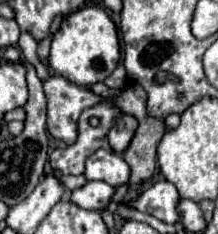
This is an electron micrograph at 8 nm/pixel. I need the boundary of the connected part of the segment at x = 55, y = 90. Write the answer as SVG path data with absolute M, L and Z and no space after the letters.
M58 75L44 81L44 91L48 97L48 133L72 145L78 137L80 113L102 103L104 99L90 89L74 85Z

